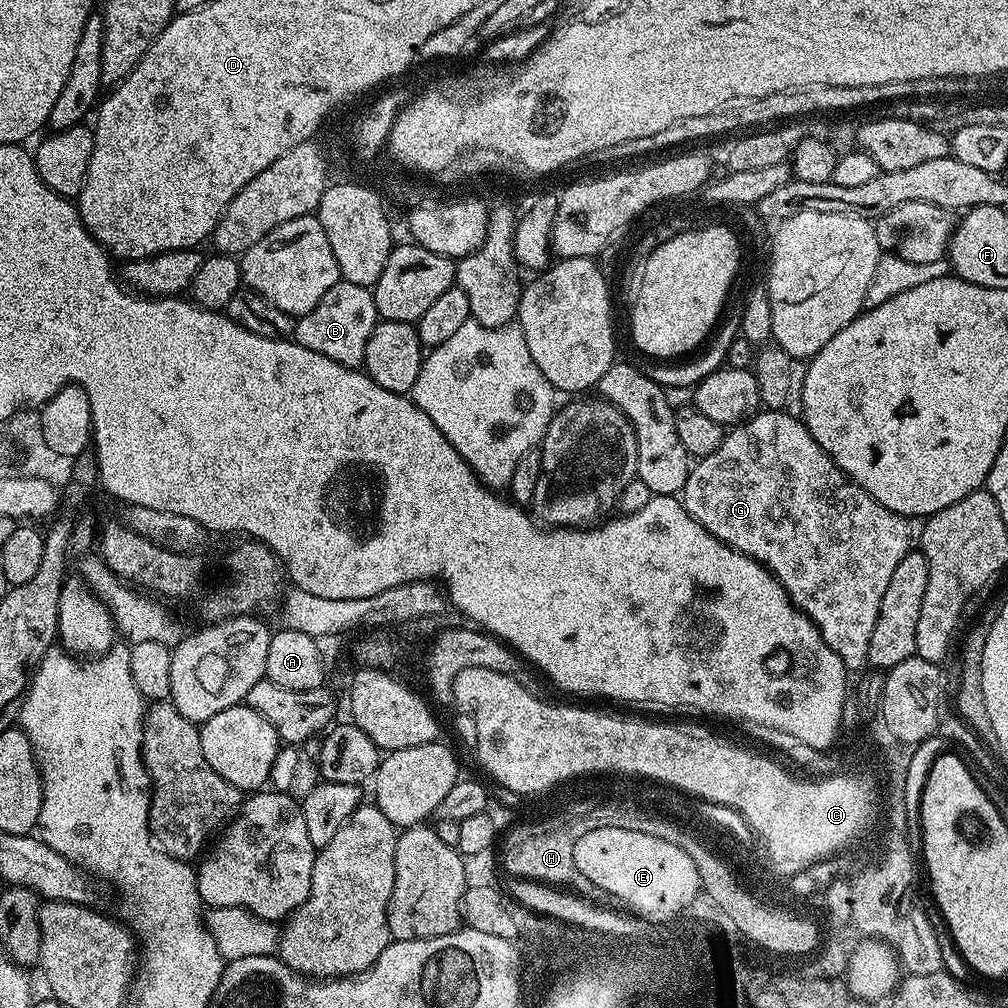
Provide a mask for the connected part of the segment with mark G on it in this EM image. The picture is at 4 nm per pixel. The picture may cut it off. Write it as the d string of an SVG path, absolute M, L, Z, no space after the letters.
M760 410L735 425L725 435L722 446L718 446L718 450L714 450L714 454L699 457L691 465L682 493L682 503L686 511L714 539L721 540L723 544L728 544L734 550L738 550L764 565L776 577L776 581L787 590L793 604L816 623L822 638L828 643L830 650L834 650L834 654L838 654L842 658L849 673L856 674L859 668L867 669L869 667L870 636L874 634L874 622L878 622L882 594L886 594L886 585L890 583L890 577L893 576L898 562L902 562L902 558L906 558L906 554L913 547L914 536L913 533L912 536L908 533L909 521L905 517L886 510L886 506L882 506L874 498L870 498L870 494L866 494L866 490L862 490L854 481L849 480L848 475L829 458L826 450L822 450L822 446L818 446L818 442L814 442L803 419L799 415L791 416L790 413L791 411L788 410Z

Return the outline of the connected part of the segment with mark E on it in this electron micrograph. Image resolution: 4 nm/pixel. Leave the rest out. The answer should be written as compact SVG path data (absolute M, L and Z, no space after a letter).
M621 828L591 830L590 834L582 834L582 838L578 838L578 846L574 846L574 862L593 889L601 888L606 895L621 900L625 909L651 921L656 916L667 916L669 921L675 921L685 911L686 902L693 898L694 879L701 870L698 860L674 843L650 834L638 834L638 830Z

